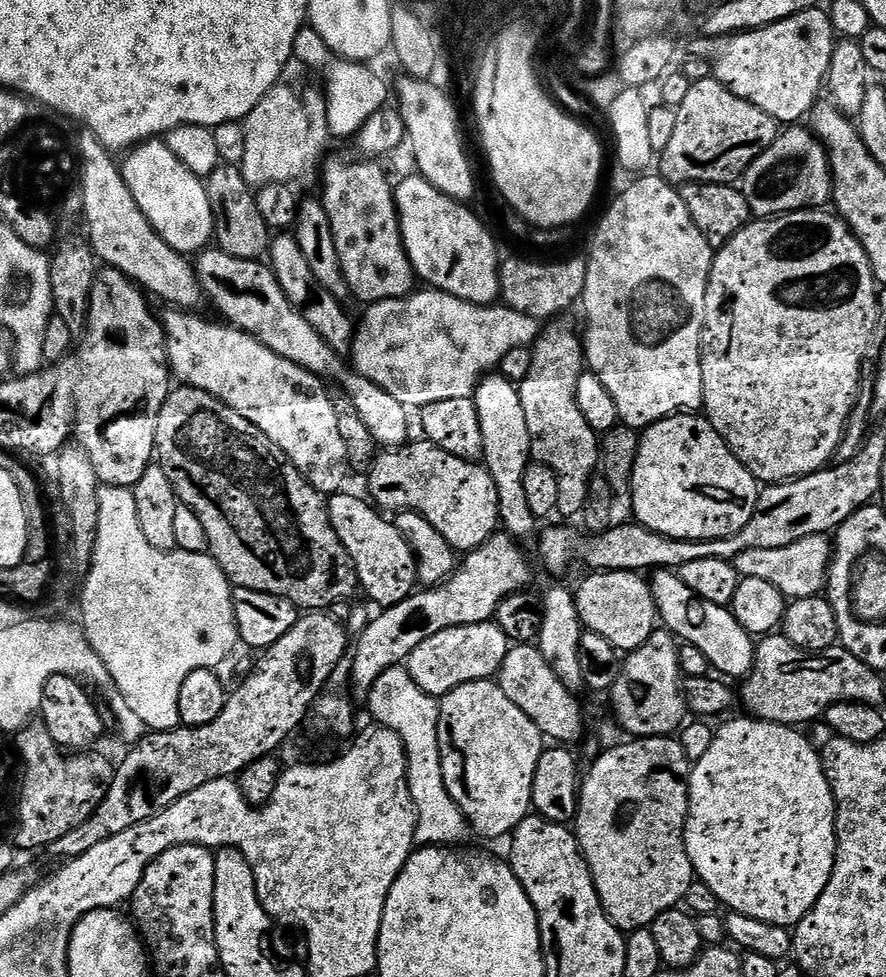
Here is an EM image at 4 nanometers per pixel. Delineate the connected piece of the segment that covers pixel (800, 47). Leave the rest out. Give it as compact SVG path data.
M821 7L811 8L810 10L802 11L801 14L794 14L793 18L783 19L782 22L775 23L774 26L759 28L756 31L737 33L736 35L729 37L725 41L727 46L726 52L718 60L715 59L715 62L713 63L713 77L722 82L731 93L738 95L740 98L746 99L748 102L753 102L754 105L764 110L766 114L770 114L771 117L774 117L774 119L777 120L777 123L786 126L796 124L801 121L799 119L802 116L807 117L811 113L812 108L815 107L815 104L819 99L817 96L820 90L823 91L825 82L827 81L829 67L831 66L835 43L836 35L832 23L829 20L827 11Z

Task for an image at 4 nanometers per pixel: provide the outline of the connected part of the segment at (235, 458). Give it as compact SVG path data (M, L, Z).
M181 385L169 391L168 398L163 404L162 412L158 417L155 444L156 462L162 466L162 470L166 470L166 478L170 478L170 482L174 486L177 501L190 506L190 510L194 510L194 514L198 514L202 527L206 530L208 552L216 559L218 566L236 588L281 596L300 610L328 610L334 603L353 599L352 595L360 588L360 579L350 554L346 554L346 546L342 546L338 534L334 534L334 526L330 526L330 514L326 507L325 497L317 492L316 487L293 466L286 454L283 454L282 450L253 423L247 422L246 418L234 411L232 407L226 406L220 399L214 398L209 392Z

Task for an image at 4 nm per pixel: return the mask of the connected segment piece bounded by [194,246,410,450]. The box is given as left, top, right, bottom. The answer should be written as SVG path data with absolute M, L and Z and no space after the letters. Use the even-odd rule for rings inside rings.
M209 246L195 257L194 267L207 303L212 303L231 327L248 333L270 350L274 350L274 354L294 362L299 368L313 372L315 376L329 381L337 380L340 383L337 385L347 394L350 402L354 402L354 410L358 410L362 422L370 426L370 434L381 449L399 448L409 443L409 409L386 390L340 361L343 360L341 353L331 348L318 334L318 330L314 330L314 326L310 326L310 322L306 322L306 318L298 314L290 298L286 298L282 286L278 286L278 278L267 263L234 258L219 246Z

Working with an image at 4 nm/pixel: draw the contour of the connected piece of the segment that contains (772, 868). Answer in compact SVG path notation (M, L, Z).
M743 718L744 720L725 719L721 728L715 729L716 737L710 742L710 750L701 760L691 765L688 778L688 817L684 823L684 845L686 854L692 863L695 879L706 882L714 894L718 894L721 905L729 913L754 918L758 922L766 922L774 926L782 926L791 929L799 924L800 919L809 912L822 898L822 890L830 882L830 874L834 870L836 861L836 803L834 794L830 790L830 782L824 773L824 767L820 761L820 752L803 736L803 731L787 724L775 724L755 718Z

